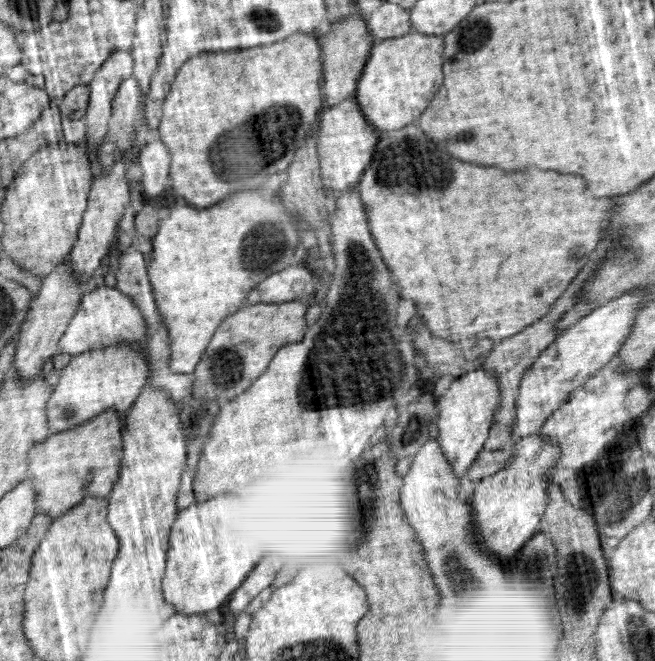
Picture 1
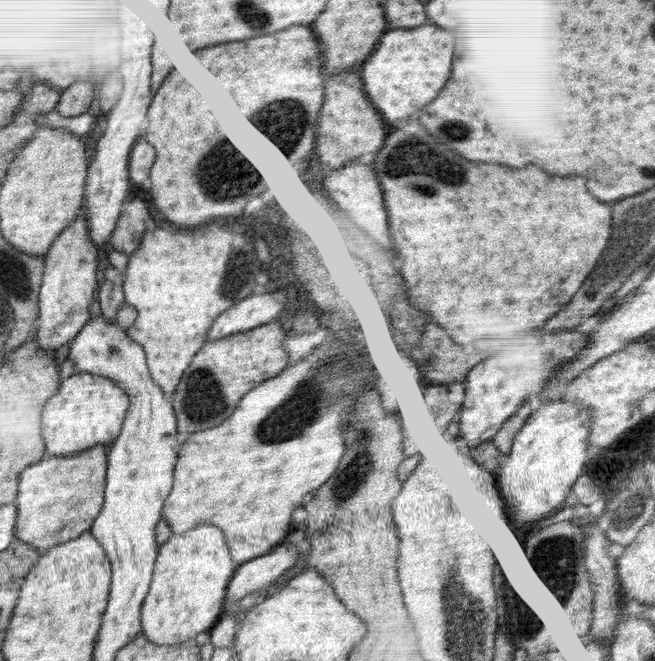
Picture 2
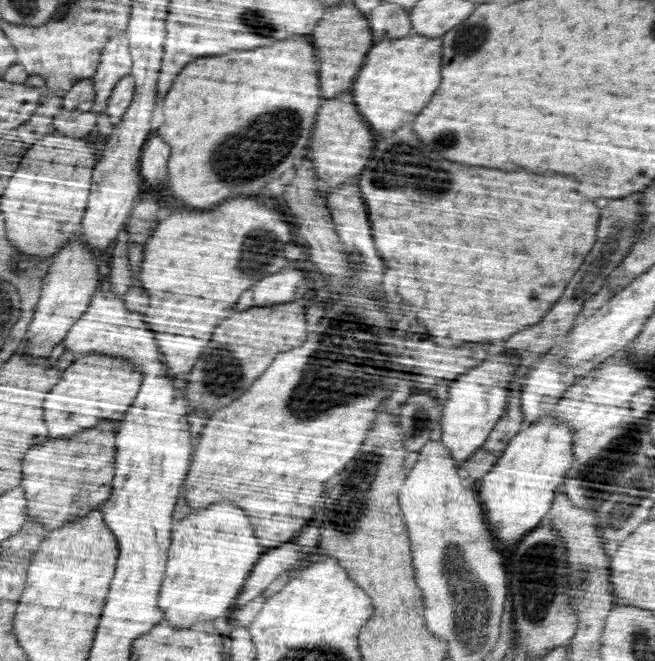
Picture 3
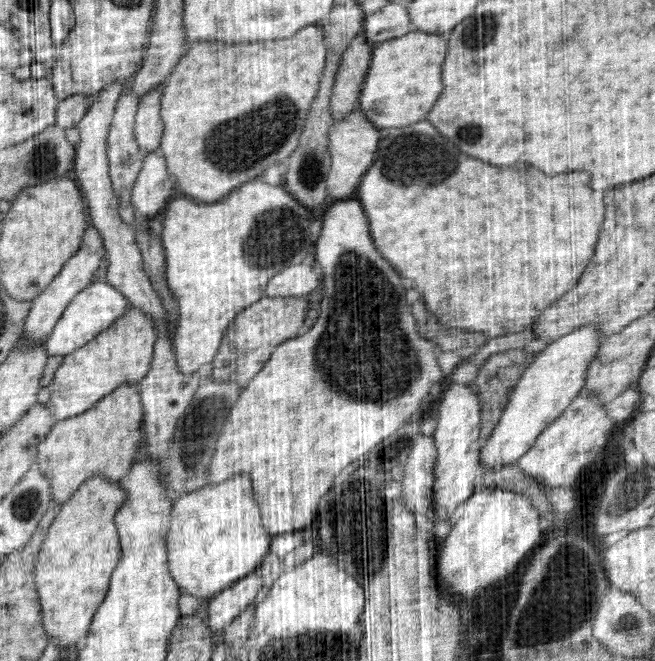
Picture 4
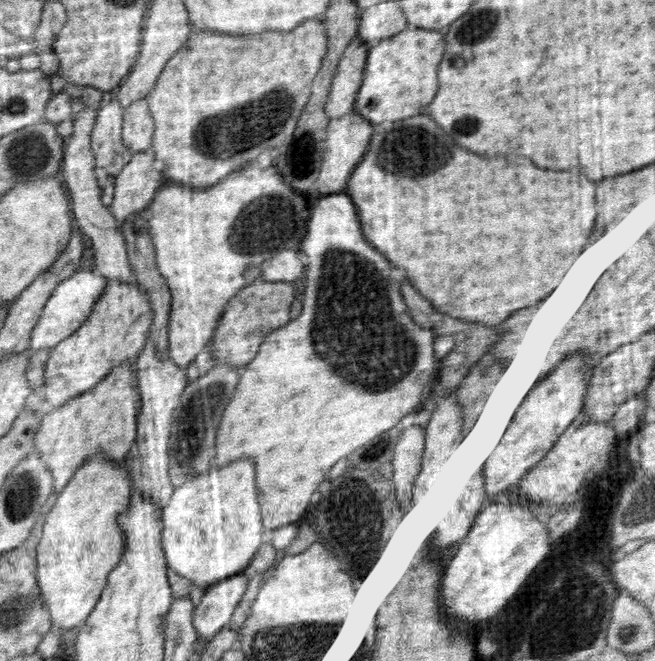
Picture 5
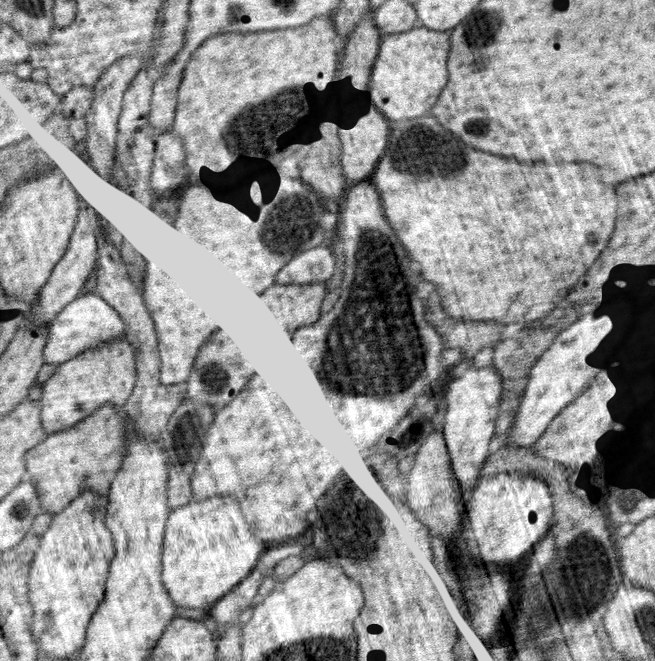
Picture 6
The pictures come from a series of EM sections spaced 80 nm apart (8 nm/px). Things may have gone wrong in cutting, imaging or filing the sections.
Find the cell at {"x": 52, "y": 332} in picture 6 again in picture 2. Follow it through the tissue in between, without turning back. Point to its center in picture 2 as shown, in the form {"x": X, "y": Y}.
{"x": 143, "y": 465}

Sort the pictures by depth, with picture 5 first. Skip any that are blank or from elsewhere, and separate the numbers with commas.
5, 4, 6, 1, 3, 2

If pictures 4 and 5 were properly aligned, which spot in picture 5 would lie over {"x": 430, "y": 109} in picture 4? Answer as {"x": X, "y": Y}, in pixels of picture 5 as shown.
{"x": 424, "y": 105}

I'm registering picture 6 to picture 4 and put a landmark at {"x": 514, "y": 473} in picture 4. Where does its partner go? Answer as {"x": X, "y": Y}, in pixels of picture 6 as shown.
{"x": 524, "y": 464}

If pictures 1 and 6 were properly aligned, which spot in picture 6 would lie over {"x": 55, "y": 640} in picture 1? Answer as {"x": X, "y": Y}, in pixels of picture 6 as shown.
{"x": 53, "y": 642}

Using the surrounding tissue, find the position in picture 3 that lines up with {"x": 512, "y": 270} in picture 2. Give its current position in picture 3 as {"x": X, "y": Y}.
{"x": 495, "y": 277}

